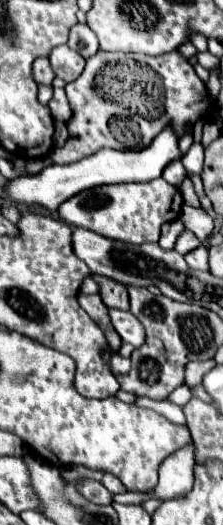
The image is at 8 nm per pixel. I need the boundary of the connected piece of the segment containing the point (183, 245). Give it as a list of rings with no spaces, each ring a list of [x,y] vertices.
[[[183,229],[183,233],[177,237],[177,241],[175,241],[175,249],[181,253],[181,255],[185,255],[185,253],[189,253],[191,249],[195,249],[199,245],[199,239],[195,237],[195,233],[191,233],[189,229]]]

